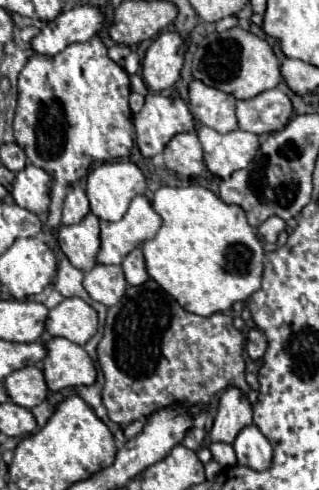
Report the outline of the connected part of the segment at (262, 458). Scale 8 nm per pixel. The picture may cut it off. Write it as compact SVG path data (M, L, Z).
M247 425L241 429L233 441L233 449L237 453L237 461L245 467L263 471L271 465L273 449L257 425Z

